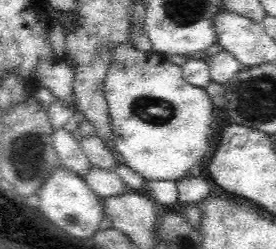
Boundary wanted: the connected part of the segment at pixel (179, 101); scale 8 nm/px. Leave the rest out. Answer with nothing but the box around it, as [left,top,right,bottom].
[104,43,214,180]

